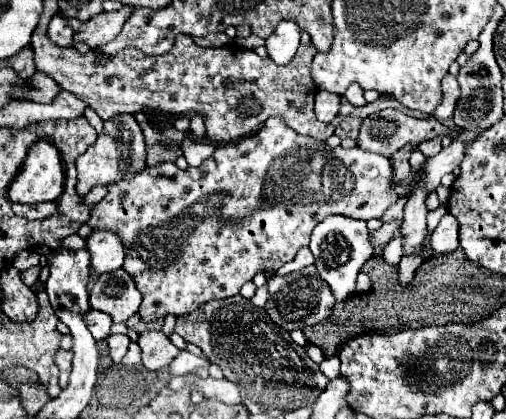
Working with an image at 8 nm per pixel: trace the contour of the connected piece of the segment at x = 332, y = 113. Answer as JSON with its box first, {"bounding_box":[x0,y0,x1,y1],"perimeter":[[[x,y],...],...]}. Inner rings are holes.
{"bounding_box":[315,91,341,123],"perimeter":[[[317,91],[317,97],[315,97],[315,115],[319,121],[323,123],[329,123],[337,117],[339,113],[339,105],[341,105],[341,95],[337,93],[331,93],[331,91]]]}

